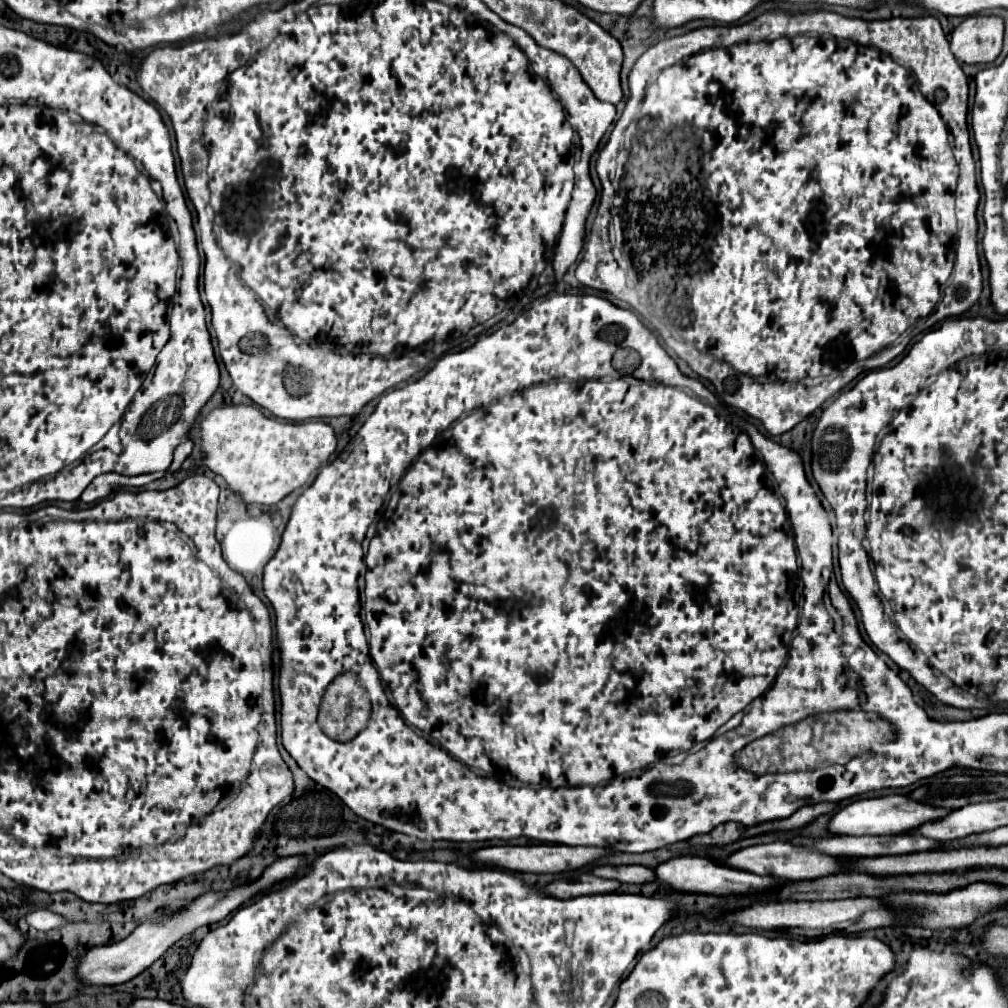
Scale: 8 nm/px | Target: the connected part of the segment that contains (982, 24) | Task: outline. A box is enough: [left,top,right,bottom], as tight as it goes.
[951,14,1003,64]

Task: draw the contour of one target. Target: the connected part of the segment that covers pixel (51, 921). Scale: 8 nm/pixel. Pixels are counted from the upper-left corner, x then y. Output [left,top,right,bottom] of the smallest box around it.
[27,910,69,930]

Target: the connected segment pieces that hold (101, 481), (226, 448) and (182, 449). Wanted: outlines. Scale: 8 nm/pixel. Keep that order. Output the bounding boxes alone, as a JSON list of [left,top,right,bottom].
[[81,472,165,502],[201,404,337,504],[167,440,193,472]]

